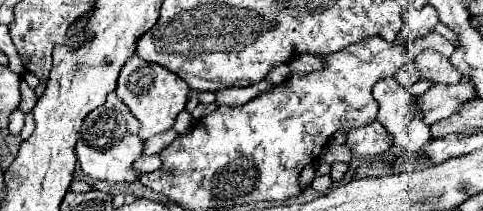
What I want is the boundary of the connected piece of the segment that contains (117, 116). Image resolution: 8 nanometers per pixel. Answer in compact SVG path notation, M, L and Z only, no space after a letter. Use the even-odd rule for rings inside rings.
M107 95L107 101L91 111L83 121L79 139L77 139L77 159L85 175L109 183L131 183L139 179L139 171L133 171L133 163L143 155L143 139L139 137L139 121L133 117L129 107L115 95Z

